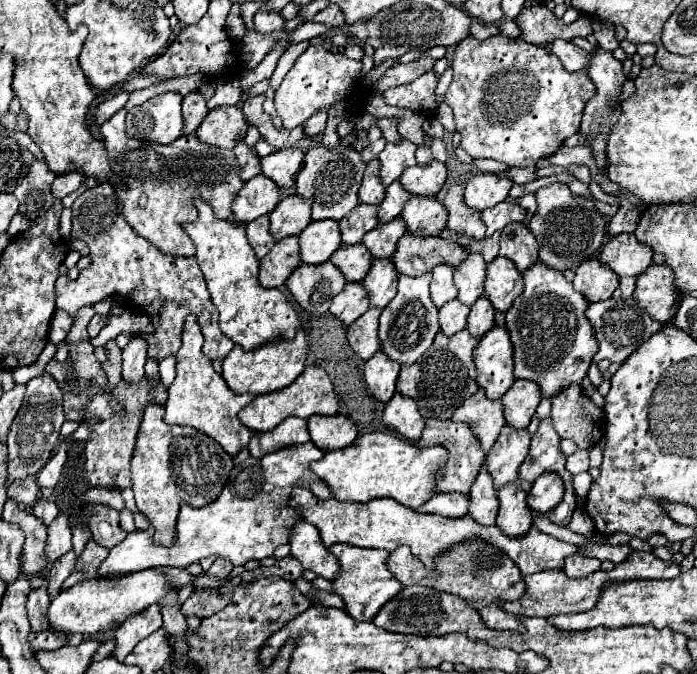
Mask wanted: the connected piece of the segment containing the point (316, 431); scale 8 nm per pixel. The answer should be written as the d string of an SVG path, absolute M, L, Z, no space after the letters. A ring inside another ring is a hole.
M338 414L310 416L308 418L308 432L310 432L312 442L324 452L350 446L358 436L356 424L350 418L338 416Z

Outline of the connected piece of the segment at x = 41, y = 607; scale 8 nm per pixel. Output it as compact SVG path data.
M44 576L44 584L34 588L28 596L28 620L32 630L48 630L48 622L44 622L44 610L48 610L48 576Z

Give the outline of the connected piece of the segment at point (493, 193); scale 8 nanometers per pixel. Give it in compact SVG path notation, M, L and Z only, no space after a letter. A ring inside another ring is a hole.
M476 174L466 182L464 188L464 202L470 208L484 210L490 206L496 206L498 202L504 202L508 198L508 192L512 188L512 180L496 174Z

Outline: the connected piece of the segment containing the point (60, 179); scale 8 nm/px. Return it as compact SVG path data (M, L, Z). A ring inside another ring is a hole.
M66 172L66 174L60 174L56 176L56 180L52 182L52 194L54 198L64 198L68 194L72 194L74 190L78 190L78 186L82 184L82 174L78 172Z

